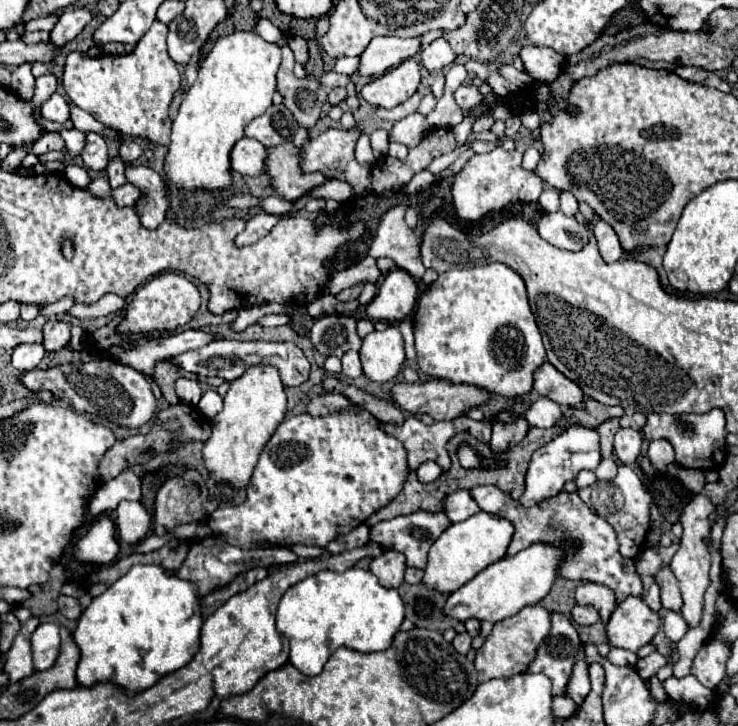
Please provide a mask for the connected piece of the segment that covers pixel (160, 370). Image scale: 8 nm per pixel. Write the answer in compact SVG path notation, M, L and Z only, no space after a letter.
M163 359L163 361L155 363L155 367L153 367L153 379L155 379L155 383L159 385L163 397L165 397L171 405L179 403L179 399L177 399L177 395L175 395L175 387L173 387L179 377L194 379L195 375L183 371L179 365L171 363L169 359Z

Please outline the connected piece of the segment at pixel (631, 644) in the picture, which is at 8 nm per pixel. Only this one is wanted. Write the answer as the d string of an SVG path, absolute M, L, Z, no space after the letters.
M627 597L619 603L605 625L605 635L611 647L639 651L647 645L661 625L661 617L653 613L639 597Z

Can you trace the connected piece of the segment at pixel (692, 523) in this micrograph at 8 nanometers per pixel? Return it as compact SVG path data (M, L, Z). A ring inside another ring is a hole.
M695 495L693 501L689 501L683 507L683 513L679 517L679 523L683 525L683 535L677 553L671 559L671 571L679 581L679 589L683 595L683 619L687 621L689 627L697 627L701 621L701 611L703 611L703 593L709 585L709 567L711 567L711 553L709 553L709 515L715 511L715 505L705 497L705 495Z

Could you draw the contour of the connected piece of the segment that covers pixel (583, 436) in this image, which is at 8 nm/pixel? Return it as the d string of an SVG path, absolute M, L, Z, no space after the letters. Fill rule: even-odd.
M579 425L569 427L559 437L555 437L555 441L549 441L547 445L539 447L531 455L531 461L529 461L529 467L525 473L525 493L521 495L519 503L525 507L533 507L549 497L555 497L567 481L573 481L577 477L579 471L583 471L583 469L595 471L599 461L601 461L601 455L599 455L597 431L587 429L587 427L579 427Z

